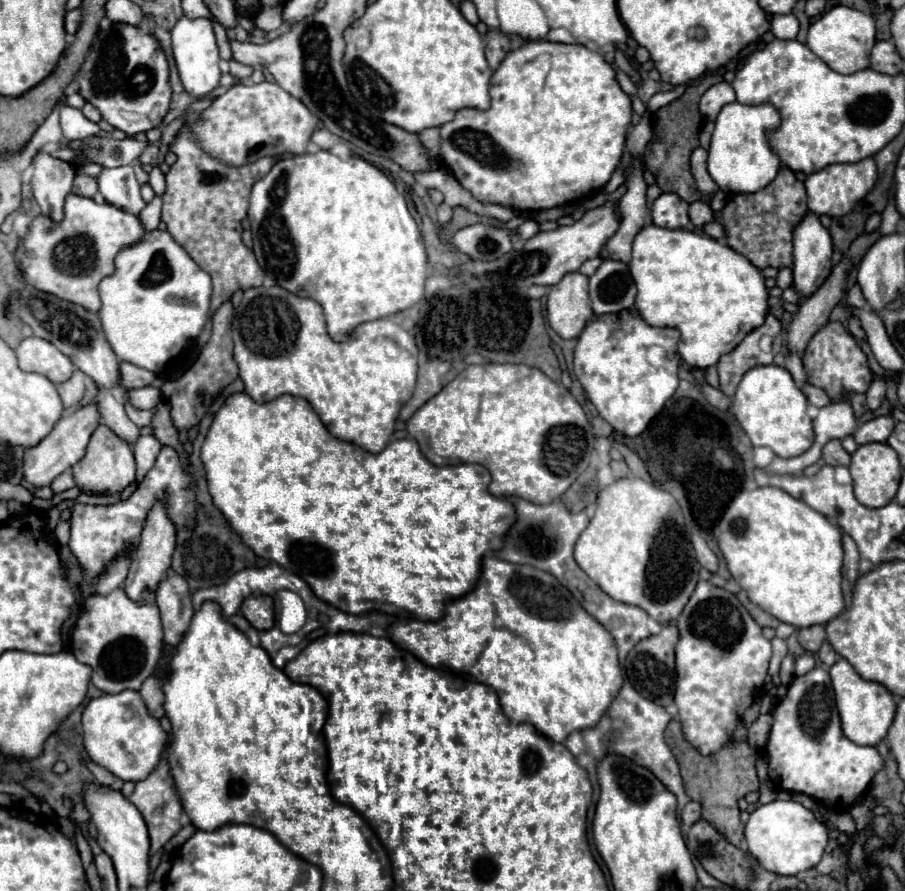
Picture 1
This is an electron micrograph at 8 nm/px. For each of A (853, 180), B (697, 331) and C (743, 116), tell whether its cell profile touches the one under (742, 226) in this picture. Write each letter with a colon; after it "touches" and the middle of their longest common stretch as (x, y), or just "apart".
A: touches (806, 195)
B: touches (743, 255)
C: touches (760, 189)

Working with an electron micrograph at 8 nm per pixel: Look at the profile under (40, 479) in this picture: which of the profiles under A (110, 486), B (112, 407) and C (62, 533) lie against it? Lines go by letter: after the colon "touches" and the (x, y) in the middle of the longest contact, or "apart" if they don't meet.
A: touches (86, 446)
B: touches (99, 411)
C: apart

